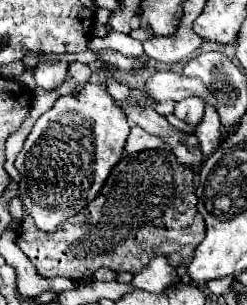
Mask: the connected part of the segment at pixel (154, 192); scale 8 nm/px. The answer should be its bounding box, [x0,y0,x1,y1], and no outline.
[17,148,205,282]

